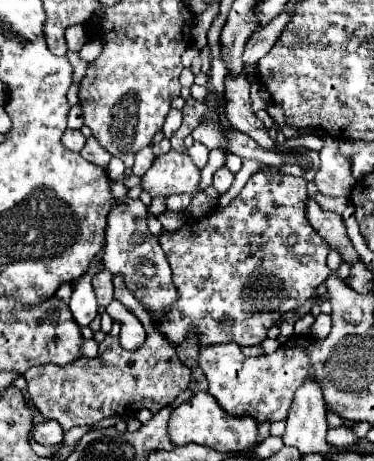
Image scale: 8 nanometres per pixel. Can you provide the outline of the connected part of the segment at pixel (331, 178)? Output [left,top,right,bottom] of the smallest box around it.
[315,139,355,195]

